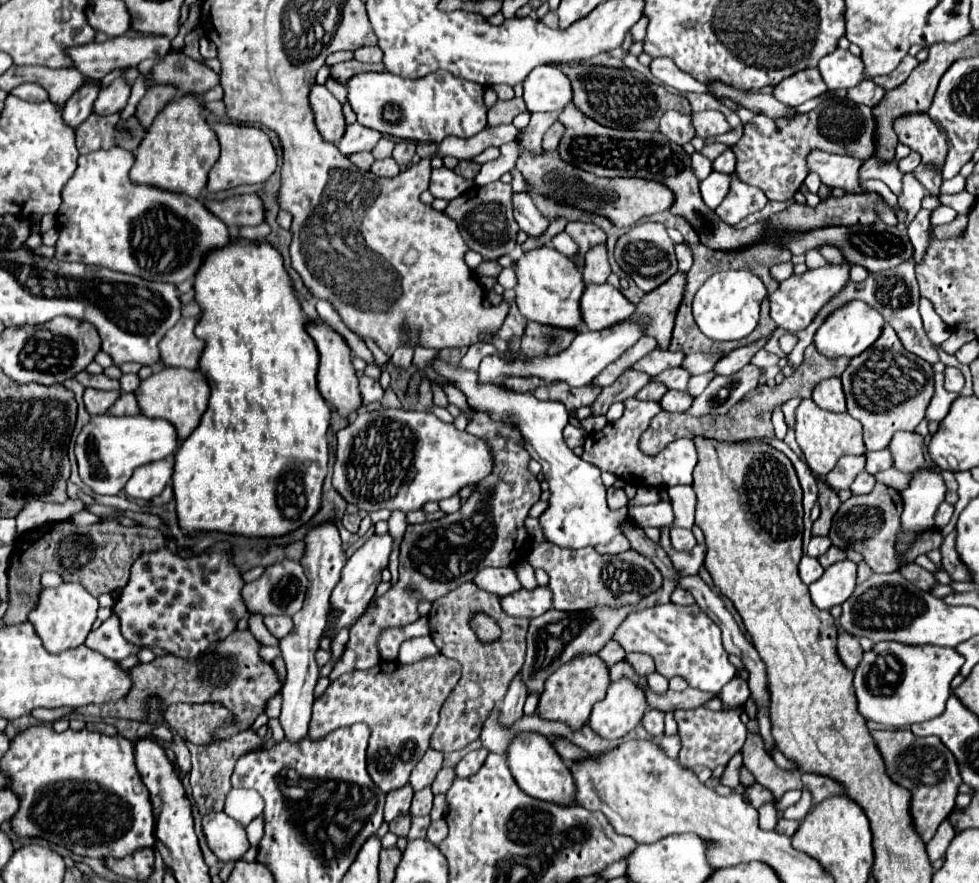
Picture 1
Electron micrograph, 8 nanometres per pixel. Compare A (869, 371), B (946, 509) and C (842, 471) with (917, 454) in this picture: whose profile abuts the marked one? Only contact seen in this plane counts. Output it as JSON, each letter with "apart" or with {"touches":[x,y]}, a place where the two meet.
{"A":{"touches":[896,433]},"B":"apart","C":"apart"}

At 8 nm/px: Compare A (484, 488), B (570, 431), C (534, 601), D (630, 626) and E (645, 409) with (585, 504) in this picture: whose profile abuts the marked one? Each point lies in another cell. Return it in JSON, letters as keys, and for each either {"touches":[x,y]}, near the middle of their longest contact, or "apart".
{"A":{"touches":[514,425]},"B":{"touches":[563,437]},"C":"apart","D":"apart","E":{"touches":[590,463]}}

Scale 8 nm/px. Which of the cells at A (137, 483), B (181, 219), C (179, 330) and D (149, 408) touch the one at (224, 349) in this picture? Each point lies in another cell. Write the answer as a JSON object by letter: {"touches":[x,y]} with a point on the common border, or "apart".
{"A":{"touches":[173,468]},"B":{"touches":[208,253]},"C":{"touches":[200,339]},"D":{"touches":[206,406]}}

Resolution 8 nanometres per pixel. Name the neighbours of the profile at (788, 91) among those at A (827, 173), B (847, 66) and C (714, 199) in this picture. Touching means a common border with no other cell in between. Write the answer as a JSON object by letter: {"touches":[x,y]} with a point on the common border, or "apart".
{"A":"apart","B":{"touches":[822,78]},"C":"apart"}

